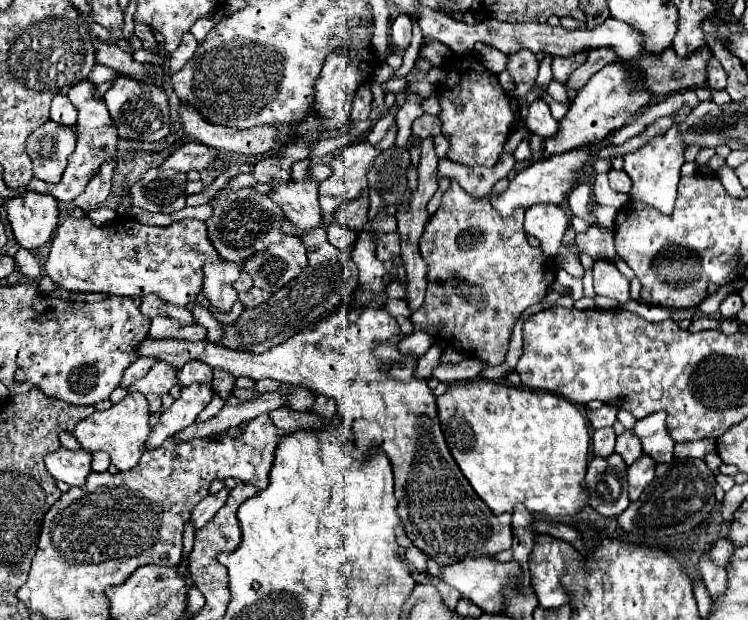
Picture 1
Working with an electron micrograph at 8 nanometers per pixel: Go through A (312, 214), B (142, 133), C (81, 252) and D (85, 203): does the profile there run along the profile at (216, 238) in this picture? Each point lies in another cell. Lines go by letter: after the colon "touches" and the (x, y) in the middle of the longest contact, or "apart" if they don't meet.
A: touches (277, 205)
B: apart
C: touches (210, 239)
D: apart

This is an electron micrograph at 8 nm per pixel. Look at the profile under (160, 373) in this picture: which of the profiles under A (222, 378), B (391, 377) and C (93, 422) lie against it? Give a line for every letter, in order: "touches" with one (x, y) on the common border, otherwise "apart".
A: apart
B: touches (167, 364)
C: touches (138, 392)

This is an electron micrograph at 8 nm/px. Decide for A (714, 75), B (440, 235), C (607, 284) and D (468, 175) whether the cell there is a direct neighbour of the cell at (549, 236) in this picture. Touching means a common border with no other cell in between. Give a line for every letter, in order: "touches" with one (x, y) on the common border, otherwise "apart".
A: apart
B: touches (546, 253)
C: apart
D: apart

